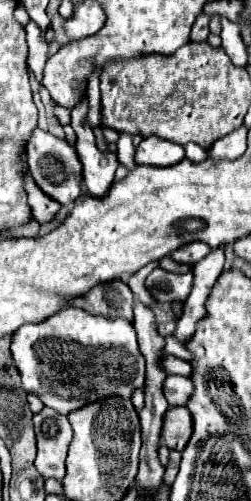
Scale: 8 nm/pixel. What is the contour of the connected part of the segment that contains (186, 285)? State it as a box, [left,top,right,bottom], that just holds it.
[149,272,193,302]

